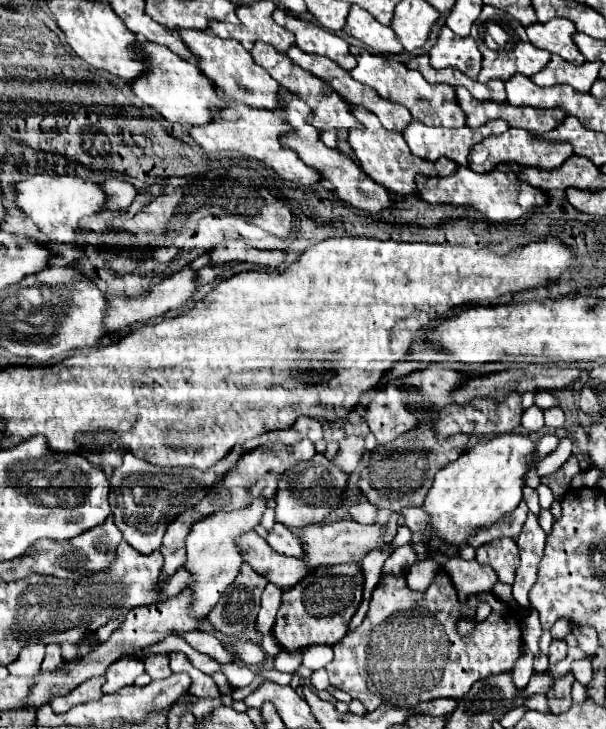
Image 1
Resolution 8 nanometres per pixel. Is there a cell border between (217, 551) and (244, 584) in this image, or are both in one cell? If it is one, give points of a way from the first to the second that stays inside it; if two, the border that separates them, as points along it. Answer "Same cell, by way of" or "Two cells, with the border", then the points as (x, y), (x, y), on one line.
Two cells, with the border (207, 617), (211, 609), (219, 602), (220, 596), (236, 579), (243, 563), (245, 563)

